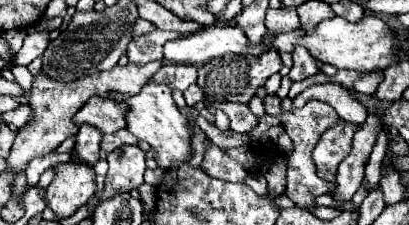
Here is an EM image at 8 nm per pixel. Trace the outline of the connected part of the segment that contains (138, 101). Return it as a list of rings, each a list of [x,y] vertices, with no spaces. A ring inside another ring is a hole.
[[[149,80],[143,90],[139,94],[133,96],[121,96],[121,92],[113,92],[111,94],[115,102],[123,102],[127,104],[125,110],[125,122],[127,128],[131,130],[131,134],[137,136],[137,140],[145,140],[151,144],[151,148],[157,152],[157,162],[161,168],[169,170],[175,164],[183,162],[189,158],[189,132],[187,132],[187,120],[185,116],[179,112],[179,108],[175,106],[173,98],[171,98],[171,88],[167,88],[167,84],[161,82],[153,82]]]

